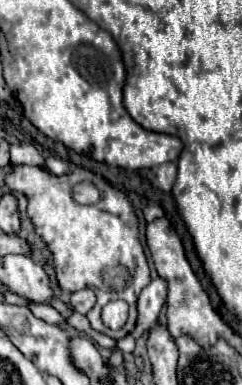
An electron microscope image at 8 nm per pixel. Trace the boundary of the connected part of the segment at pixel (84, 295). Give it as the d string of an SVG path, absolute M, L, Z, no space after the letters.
M89 288L79 290L79 292L73 292L69 304L71 304L71 308L73 308L75 312L87 314L87 312L93 308L93 304L95 304L95 294L93 294Z

